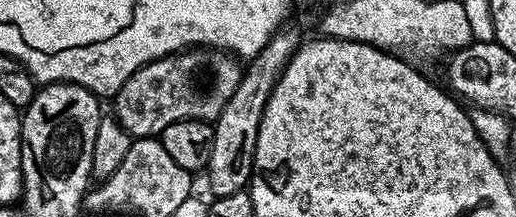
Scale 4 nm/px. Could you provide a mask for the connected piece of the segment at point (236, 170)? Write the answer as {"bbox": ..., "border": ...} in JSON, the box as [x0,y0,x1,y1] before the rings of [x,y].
{"bbox":[204,35,296,197],"border":[[[276,35],[255,57],[249,58],[236,91],[232,91],[232,99],[228,99],[224,111],[217,121],[213,122],[212,155],[206,164],[204,176],[210,184],[211,194],[214,197],[236,195],[249,186],[250,177],[255,170],[254,152],[258,128],[262,122],[262,112],[267,99],[270,98],[274,82],[278,80],[279,73],[296,48],[295,42],[292,43],[282,36]]]}

